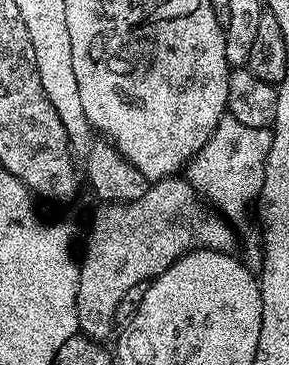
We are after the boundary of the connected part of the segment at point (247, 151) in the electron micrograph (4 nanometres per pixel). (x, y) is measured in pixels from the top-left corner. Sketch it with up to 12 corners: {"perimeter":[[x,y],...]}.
{"perimeter":[[229,115],[185,166],[228,222],[263,191],[270,128]]}

